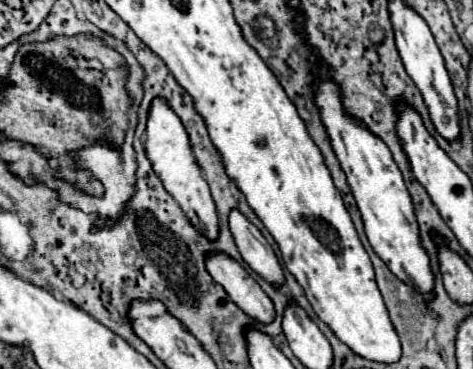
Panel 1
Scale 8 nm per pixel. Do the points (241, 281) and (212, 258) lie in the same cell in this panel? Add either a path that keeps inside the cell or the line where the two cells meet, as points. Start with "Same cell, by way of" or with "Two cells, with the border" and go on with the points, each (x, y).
Same cell, by way of (226, 268)

